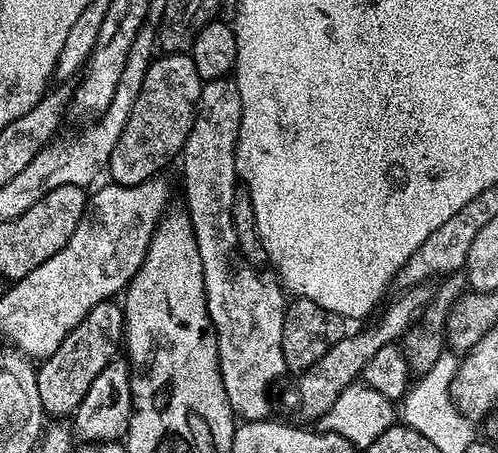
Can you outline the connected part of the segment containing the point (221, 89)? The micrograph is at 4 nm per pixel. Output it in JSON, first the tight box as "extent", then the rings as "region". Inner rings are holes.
{"extent":[180,77,288,422],"region":[[[233,77],[203,81],[198,112],[188,132],[188,140],[182,145],[180,161],[182,182],[186,185],[184,209],[196,232],[196,248],[200,248],[206,303],[218,337],[218,367],[224,390],[239,419],[260,422],[271,417],[270,389],[288,370],[282,343],[288,294],[273,269],[237,266],[234,259],[238,254],[238,234],[240,238],[236,225],[238,186],[240,190],[236,148],[240,141],[238,133],[244,130],[243,109],[240,88]]]}

